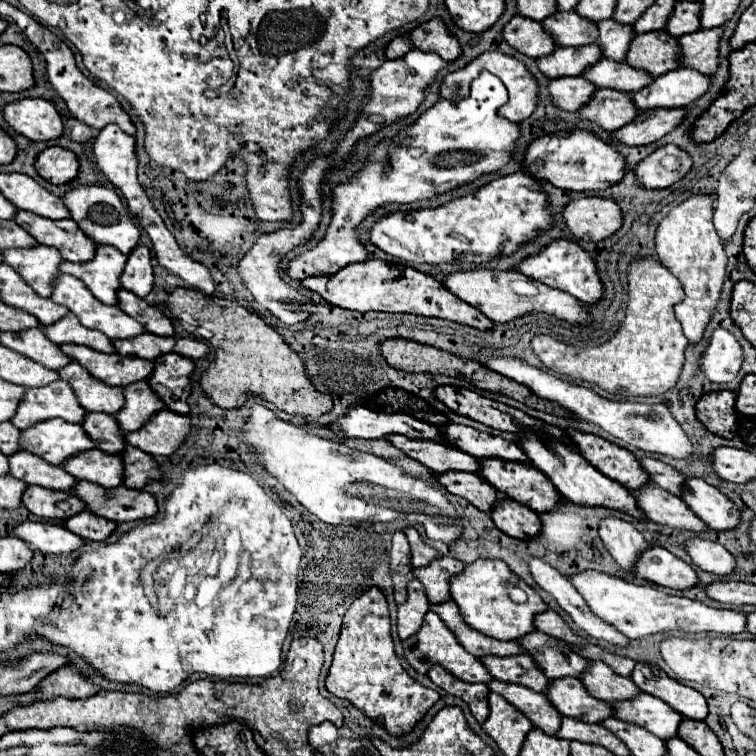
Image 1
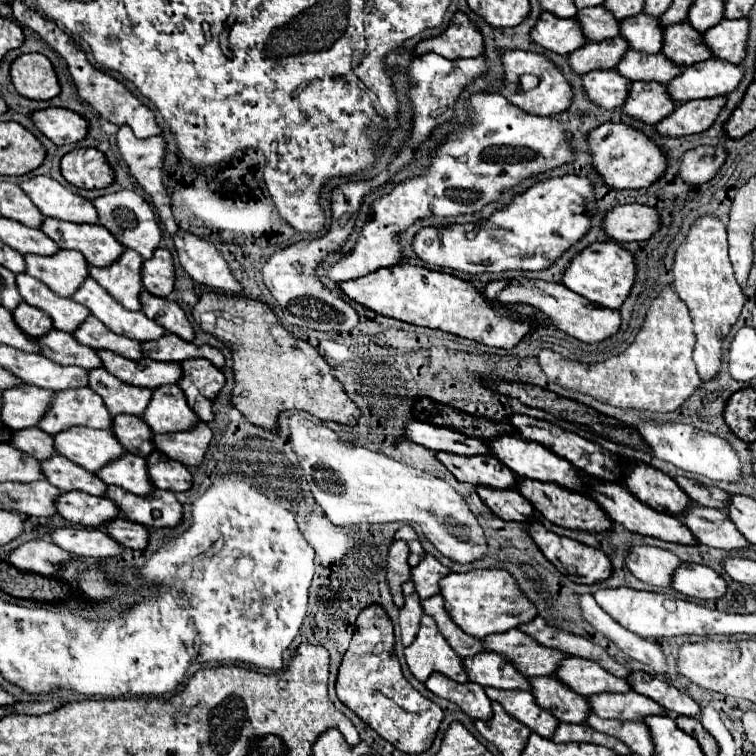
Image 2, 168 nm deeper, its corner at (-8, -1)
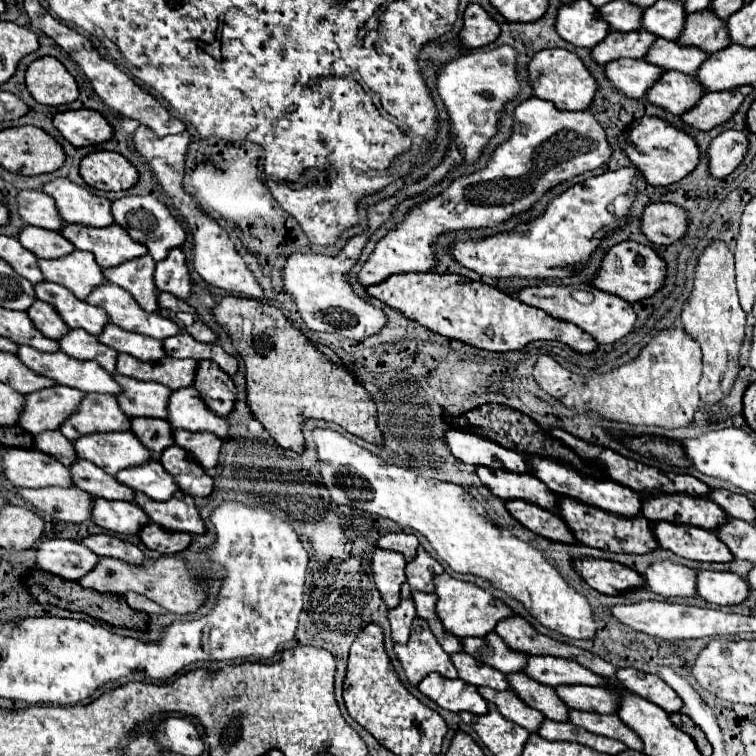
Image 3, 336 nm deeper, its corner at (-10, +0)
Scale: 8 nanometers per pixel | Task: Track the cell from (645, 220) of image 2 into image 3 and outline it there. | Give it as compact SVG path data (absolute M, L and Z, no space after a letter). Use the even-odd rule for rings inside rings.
M648 204L640 218L642 234L656 246L672 244L686 234L688 216L676 204Z

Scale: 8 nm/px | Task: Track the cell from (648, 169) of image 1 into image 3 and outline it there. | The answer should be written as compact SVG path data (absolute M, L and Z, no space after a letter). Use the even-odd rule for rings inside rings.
M724 130L708 146L708 172L714 178L726 178L744 158L748 138L740 130Z

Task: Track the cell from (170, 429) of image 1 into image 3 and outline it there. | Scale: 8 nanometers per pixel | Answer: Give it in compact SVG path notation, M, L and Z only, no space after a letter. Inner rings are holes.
M174 430L174 444L188 450L202 468L214 468L218 464L218 454L222 440L210 432L188 432L188 430Z

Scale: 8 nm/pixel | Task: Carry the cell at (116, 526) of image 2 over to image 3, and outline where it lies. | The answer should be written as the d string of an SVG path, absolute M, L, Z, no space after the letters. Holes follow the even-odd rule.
M148 524L144 528L140 528L140 540L146 548L162 554L162 556L170 556L176 554L180 550L184 550L192 536L186 532L172 532L172 530L164 530L158 524Z

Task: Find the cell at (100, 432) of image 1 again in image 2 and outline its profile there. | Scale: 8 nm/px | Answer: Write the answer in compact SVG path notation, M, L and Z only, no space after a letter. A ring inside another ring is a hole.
M118 415L114 417L112 431L128 453L148 457L154 451L154 441L152 441L154 433L150 433L150 427L142 423L142 417Z

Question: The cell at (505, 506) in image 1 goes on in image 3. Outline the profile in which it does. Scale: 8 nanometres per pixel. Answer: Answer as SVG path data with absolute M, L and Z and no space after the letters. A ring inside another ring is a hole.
M574 558L572 566L588 582L588 586L602 594L622 594L644 584L644 578L640 574L612 560Z

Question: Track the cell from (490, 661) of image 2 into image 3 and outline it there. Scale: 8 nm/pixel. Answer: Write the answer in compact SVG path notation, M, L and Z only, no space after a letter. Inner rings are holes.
M458 652L450 658L452 658L452 662L458 670L458 676L464 682L474 684L474 686L488 686L488 688L494 688L494 690L508 690L510 688L510 682L506 680L506 674L502 674L500 670L496 670L492 666L476 662L470 654Z

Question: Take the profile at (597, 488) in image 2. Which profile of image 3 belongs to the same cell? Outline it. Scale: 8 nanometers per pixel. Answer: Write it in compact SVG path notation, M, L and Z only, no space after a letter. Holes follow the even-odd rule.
M652 522L652 532L656 542L690 560L700 562L730 562L734 560L728 554L728 548L720 544L712 530L702 530L698 526L678 526L674 522Z

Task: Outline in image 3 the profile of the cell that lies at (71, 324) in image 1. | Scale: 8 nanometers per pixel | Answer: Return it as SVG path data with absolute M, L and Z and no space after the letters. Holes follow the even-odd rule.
M106 324L98 340L116 352L126 352L144 362L158 362L166 356L160 340L120 330L120 326L116 324Z

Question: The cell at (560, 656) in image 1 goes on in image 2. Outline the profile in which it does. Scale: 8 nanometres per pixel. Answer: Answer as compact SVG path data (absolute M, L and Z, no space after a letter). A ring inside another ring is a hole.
M510 629L500 635L488 635L484 637L484 651L494 651L514 663L518 671L522 671L526 677L540 677L540 675L552 675L562 659L568 655L546 649L538 645L532 637L524 635L520 629Z

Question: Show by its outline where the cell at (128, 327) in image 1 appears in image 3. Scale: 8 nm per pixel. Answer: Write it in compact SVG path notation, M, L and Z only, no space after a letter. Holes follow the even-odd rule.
M110 282L100 284L96 290L92 290L86 302L104 308L110 316L110 322L128 332L138 332L156 340L164 340L180 332L176 322L156 312L154 314L144 312L126 290Z

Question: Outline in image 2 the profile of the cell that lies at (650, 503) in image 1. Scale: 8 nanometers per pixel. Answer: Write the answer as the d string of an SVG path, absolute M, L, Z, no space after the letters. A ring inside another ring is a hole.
M692 503L690 509L686 509L684 515L680 515L682 523L694 533L694 537L714 549L744 549L750 545L750 541L730 523L730 517L726 517L726 511L710 509Z

